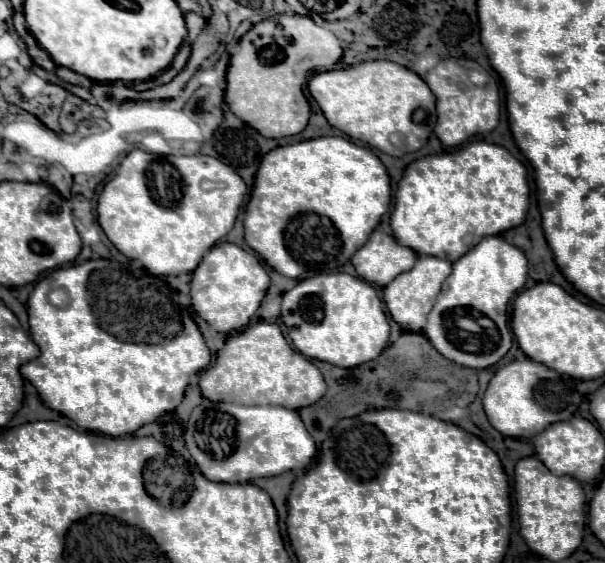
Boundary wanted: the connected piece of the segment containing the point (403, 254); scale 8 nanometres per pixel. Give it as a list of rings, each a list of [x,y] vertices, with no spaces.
[[[376,229],[368,243],[358,249],[358,253],[354,253],[352,265],[356,273],[368,283],[386,287],[400,273],[410,271],[416,259],[418,255],[410,247],[400,245],[392,235]]]

